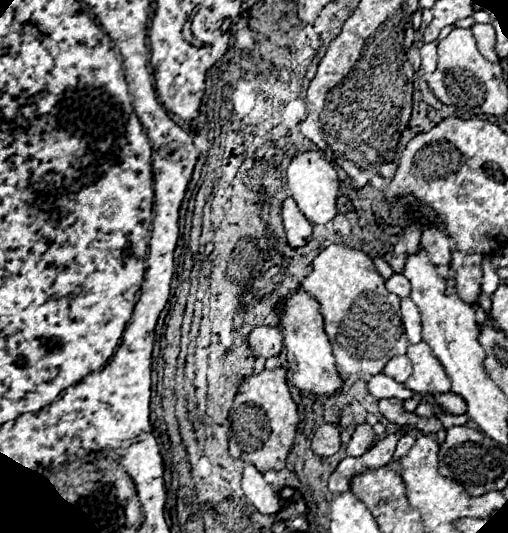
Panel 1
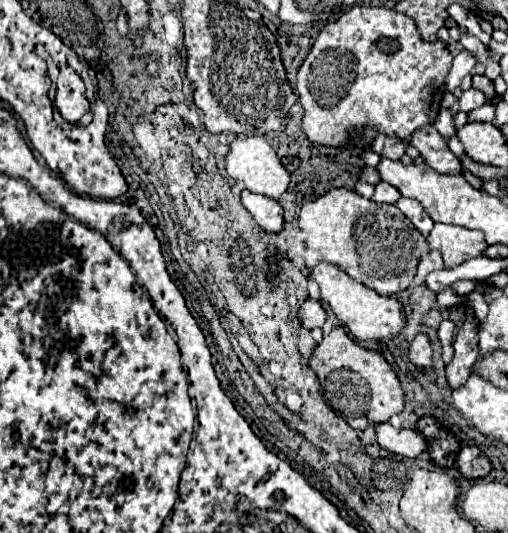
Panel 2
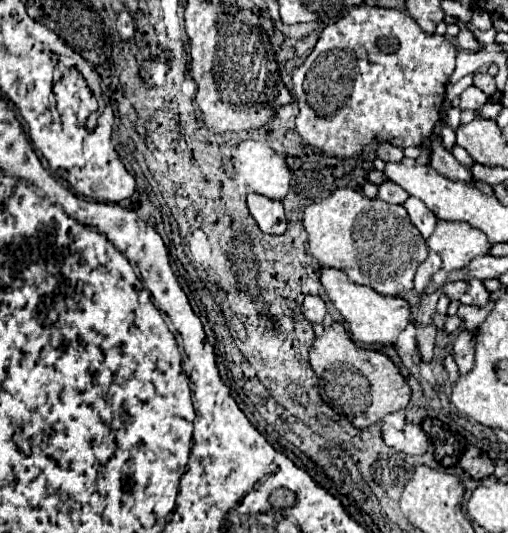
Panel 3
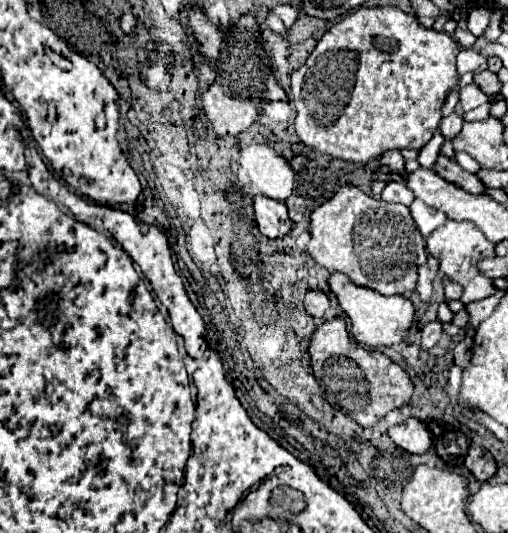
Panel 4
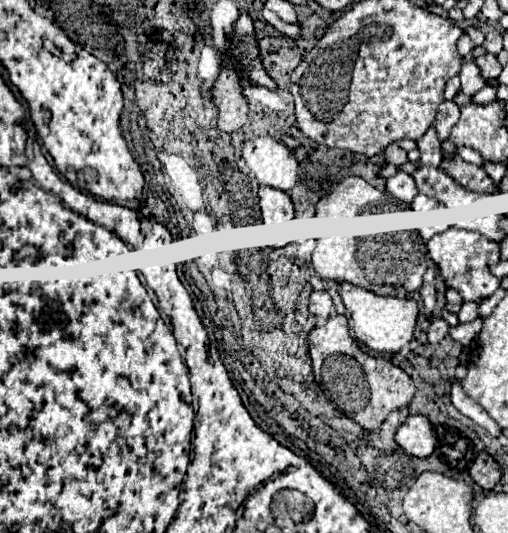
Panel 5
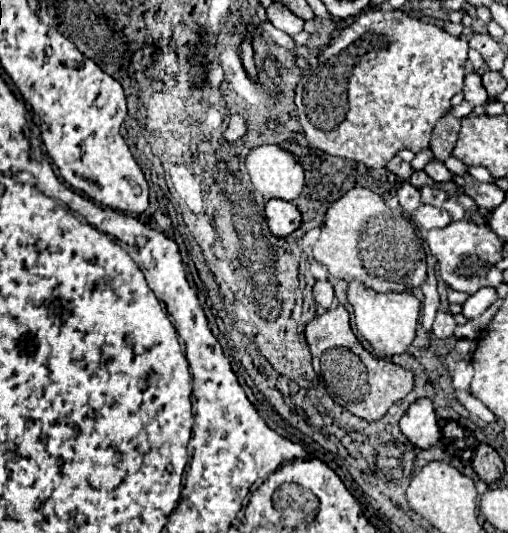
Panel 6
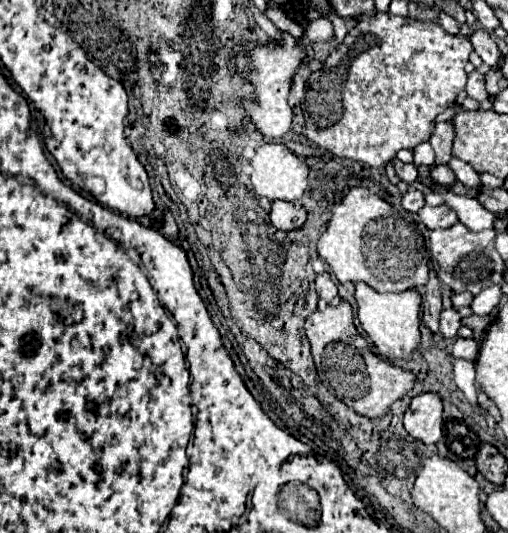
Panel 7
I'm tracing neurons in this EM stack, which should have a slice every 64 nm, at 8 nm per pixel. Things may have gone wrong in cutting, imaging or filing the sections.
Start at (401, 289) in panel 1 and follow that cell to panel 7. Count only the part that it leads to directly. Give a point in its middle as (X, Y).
(412, 201)

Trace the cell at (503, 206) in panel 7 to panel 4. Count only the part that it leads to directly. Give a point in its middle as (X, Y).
(448, 169)

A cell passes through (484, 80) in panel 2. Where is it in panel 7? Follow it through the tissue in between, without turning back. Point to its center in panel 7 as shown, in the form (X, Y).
(495, 82)

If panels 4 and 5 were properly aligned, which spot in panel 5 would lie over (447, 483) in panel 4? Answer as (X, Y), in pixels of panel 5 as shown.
(448, 491)

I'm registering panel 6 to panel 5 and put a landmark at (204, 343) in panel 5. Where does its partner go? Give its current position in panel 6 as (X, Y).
(203, 334)

